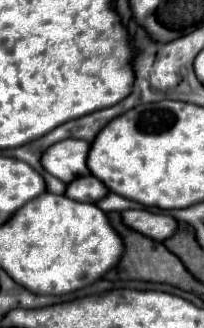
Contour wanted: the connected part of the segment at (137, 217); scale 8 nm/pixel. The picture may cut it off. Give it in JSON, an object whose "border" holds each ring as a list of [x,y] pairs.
{"border":[[[133,209],[133,211],[123,211],[123,221],[127,227],[139,231],[145,237],[151,237],[159,243],[167,241],[167,237],[171,237],[171,233],[175,233],[177,221],[169,215],[161,215],[161,213],[151,213],[145,209]]]}

